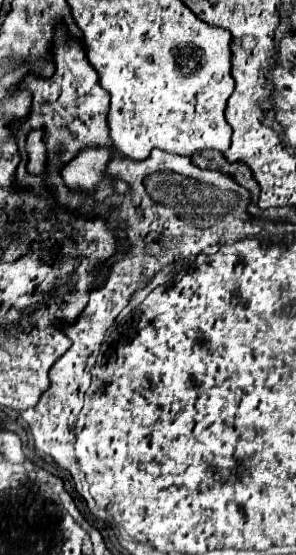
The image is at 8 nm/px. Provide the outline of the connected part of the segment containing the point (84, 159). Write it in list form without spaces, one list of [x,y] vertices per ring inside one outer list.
[[[88,148],[62,170],[62,178],[70,188],[94,188],[96,200],[102,200],[114,192],[128,192],[128,186],[122,184],[122,180],[112,182],[112,178],[106,176],[104,166],[108,160],[110,148]]]

